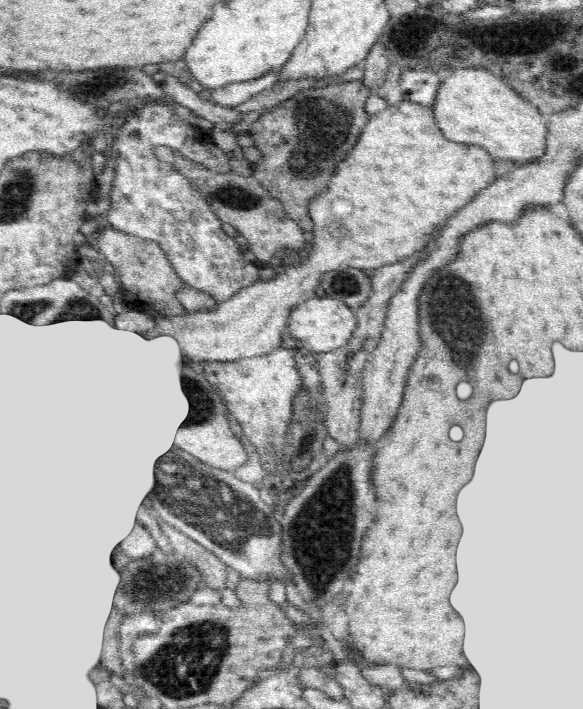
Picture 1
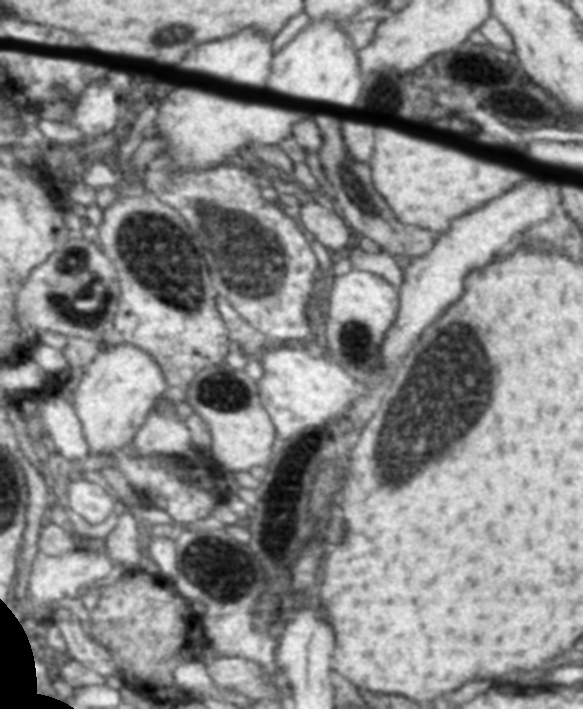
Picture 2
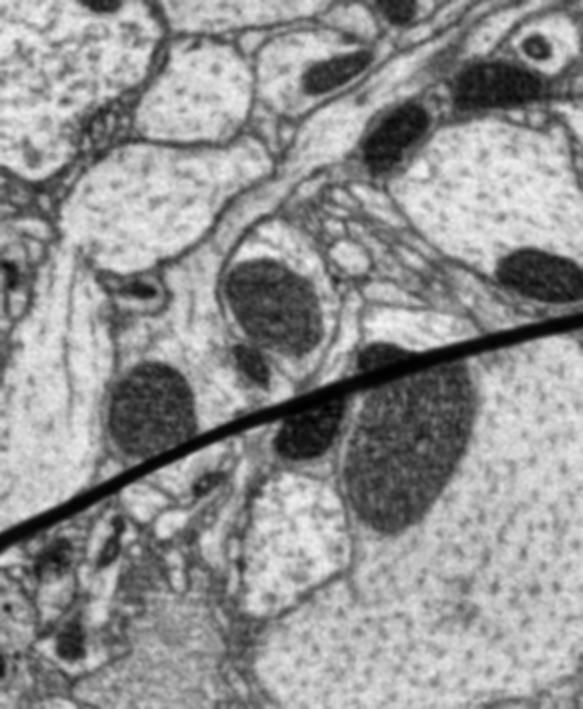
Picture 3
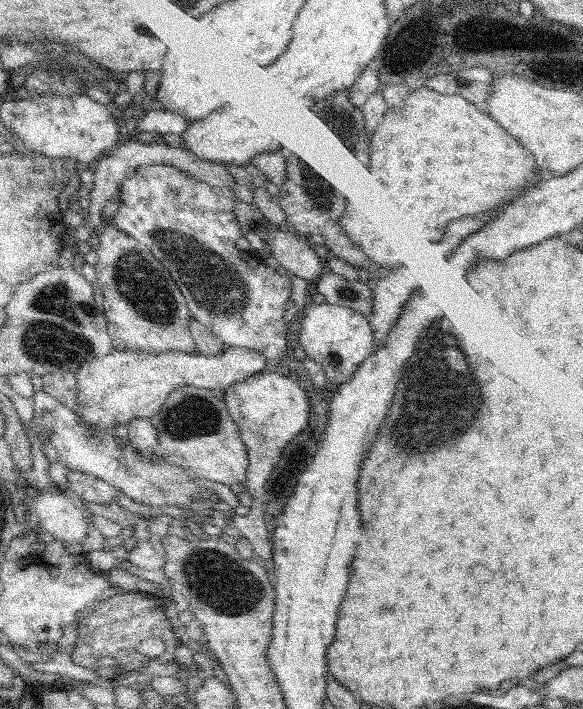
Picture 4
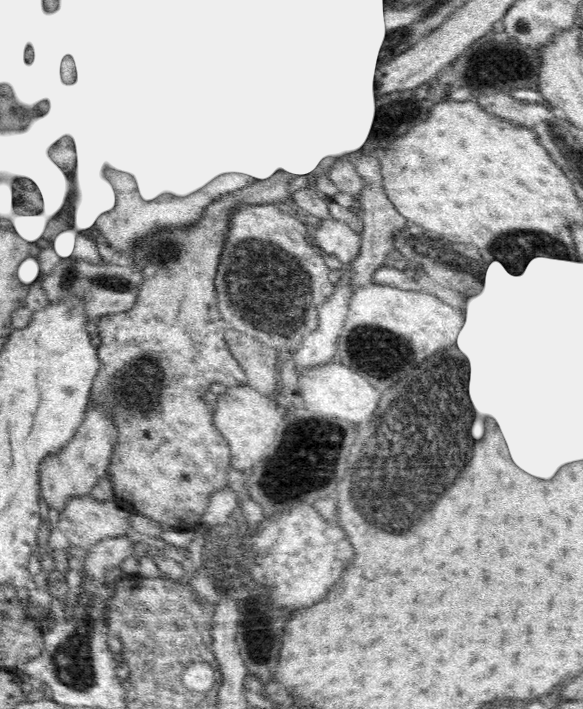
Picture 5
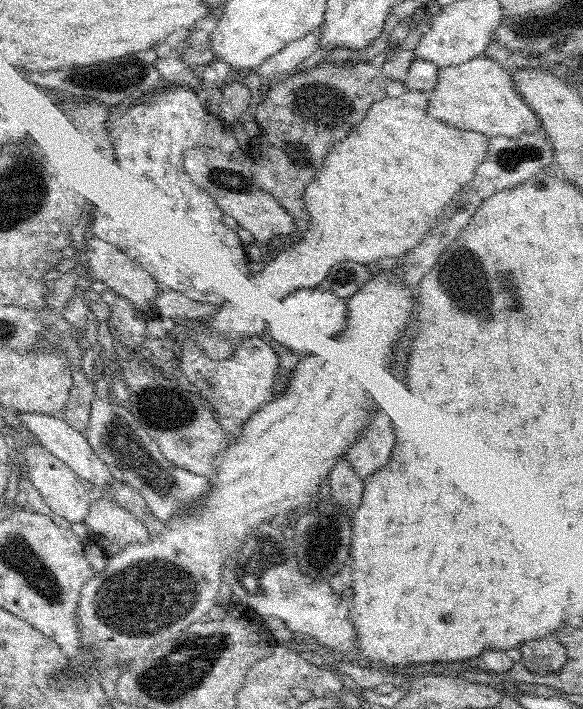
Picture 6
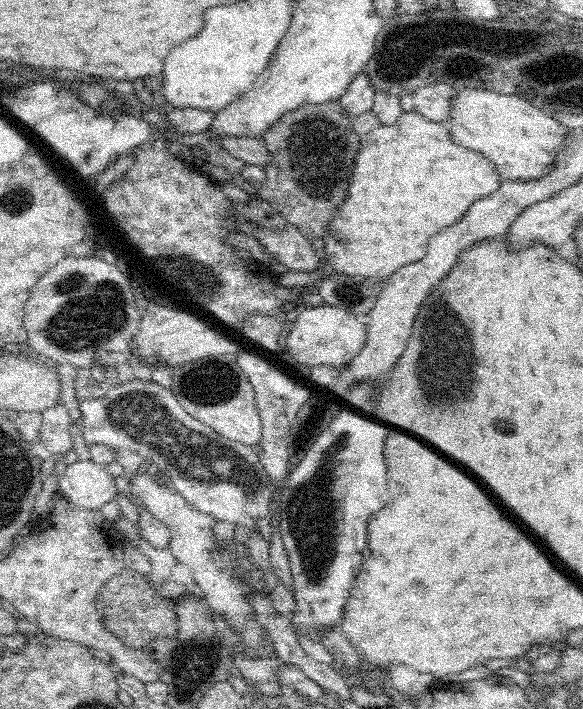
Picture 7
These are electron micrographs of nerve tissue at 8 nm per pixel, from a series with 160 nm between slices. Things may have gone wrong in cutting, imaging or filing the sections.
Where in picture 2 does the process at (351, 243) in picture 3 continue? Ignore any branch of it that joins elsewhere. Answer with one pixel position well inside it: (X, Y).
(331, 229)

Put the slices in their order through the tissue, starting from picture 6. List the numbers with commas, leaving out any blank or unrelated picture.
6, 1, 7, 4, 2, 5, 3

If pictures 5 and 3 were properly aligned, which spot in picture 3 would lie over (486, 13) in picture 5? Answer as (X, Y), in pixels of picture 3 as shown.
(491, 25)

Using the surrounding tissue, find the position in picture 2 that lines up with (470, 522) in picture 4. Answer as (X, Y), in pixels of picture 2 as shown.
(487, 498)

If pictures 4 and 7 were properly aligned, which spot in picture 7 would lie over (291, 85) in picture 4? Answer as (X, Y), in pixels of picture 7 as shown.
(262, 115)

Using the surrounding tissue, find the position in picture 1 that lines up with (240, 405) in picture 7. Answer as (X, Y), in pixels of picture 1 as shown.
(227, 429)

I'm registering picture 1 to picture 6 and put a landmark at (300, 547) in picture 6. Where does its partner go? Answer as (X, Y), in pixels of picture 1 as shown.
(307, 539)

